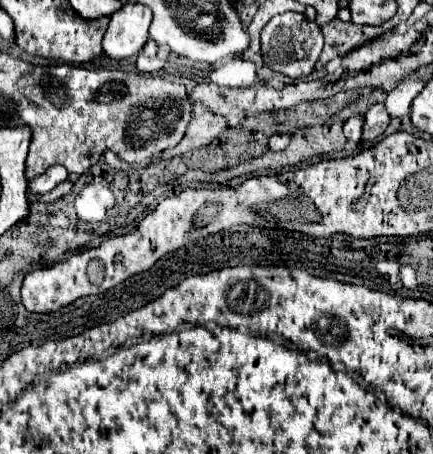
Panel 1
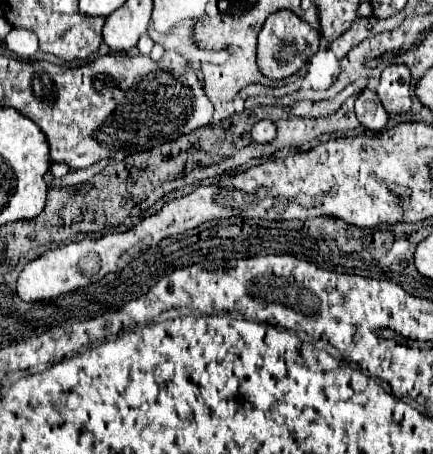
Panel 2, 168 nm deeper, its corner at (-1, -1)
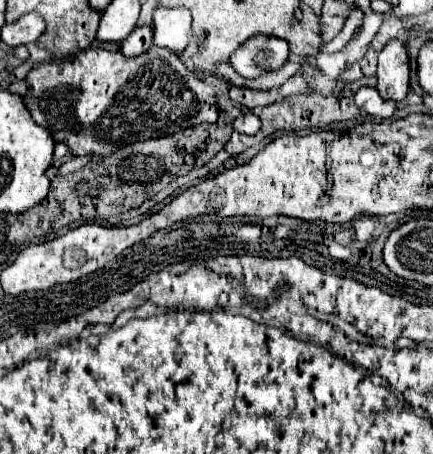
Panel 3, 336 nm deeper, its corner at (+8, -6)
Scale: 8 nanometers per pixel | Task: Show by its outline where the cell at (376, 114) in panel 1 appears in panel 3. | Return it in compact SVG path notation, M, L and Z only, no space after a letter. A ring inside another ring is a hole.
M388 42L388 46L378 56L378 86L382 98L404 100L410 86L408 54L402 42Z

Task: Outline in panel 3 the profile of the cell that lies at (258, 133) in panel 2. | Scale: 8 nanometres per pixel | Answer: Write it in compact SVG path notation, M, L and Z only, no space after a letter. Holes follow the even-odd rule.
M246 112L234 120L234 130L240 134L246 134L246 136L254 136L260 130L260 120L254 118L254 114Z

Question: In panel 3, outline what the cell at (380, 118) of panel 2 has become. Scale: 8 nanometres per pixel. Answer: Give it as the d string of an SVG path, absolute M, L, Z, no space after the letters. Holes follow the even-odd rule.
M364 86L356 92L354 102L370 118L378 118L378 120L390 118L394 112L394 106L396 106L396 102L388 102L388 100L380 98L380 94L376 94L376 88L368 88L368 86Z

